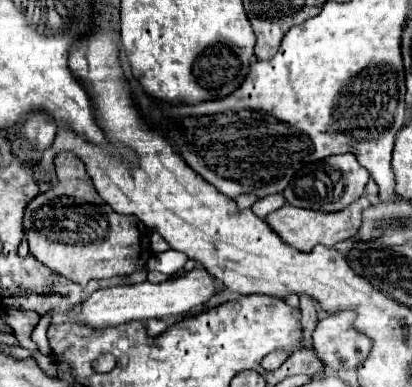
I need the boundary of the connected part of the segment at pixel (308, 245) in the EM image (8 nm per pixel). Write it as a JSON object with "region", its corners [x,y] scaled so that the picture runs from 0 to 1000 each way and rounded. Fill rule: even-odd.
{"region":[[[874,509],[869,519],[859,519],[850,535],[820,545],[820,550],[782,550],[782,545],[748,545],[748,540],[723,540],[709,530],[689,530],[670,545],[660,545],[646,561],[646,576],[680,607],[680,618],[709,638],[718,638],[723,649],[757,649],[767,633],[791,633],[791,638],[811,638],[825,623],[854,618],[869,592],[879,587],[879,545],[898,535],[898,519],[888,509]]]}

